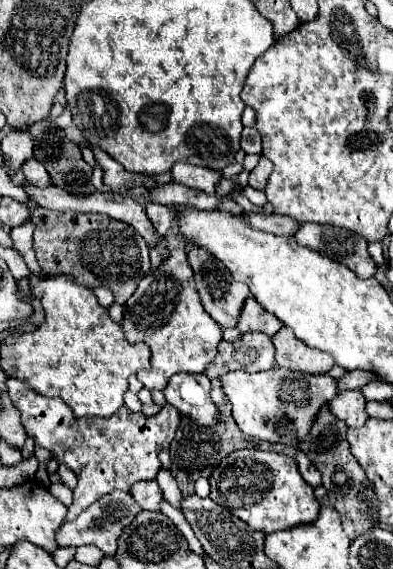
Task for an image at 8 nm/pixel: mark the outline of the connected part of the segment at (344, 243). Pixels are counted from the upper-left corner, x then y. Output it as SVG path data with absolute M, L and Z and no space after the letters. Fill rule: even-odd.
M305 223L299 227L299 235L295 235L295 239L343 263L361 279L369 279L377 271L377 265L367 251L367 241L359 233L351 233L339 227L319 227L315 223Z

